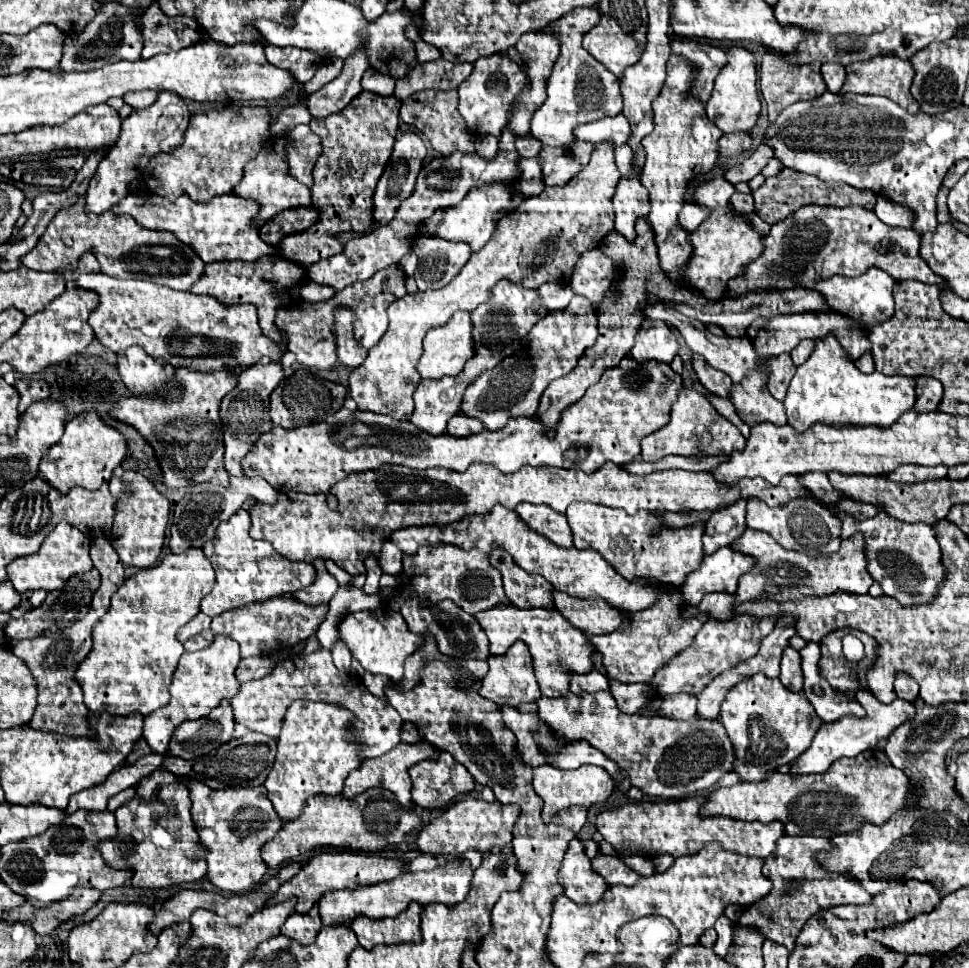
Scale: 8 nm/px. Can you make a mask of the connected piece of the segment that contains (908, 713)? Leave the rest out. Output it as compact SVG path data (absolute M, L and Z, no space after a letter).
M861 690L861 694L857 694L857 700L867 710L867 716L865 718L845 716L837 724L823 724L821 730L817 732L815 740L813 740L813 746L809 746L809 750L805 750L805 754L801 754L801 758L797 758L793 762L791 774L821 774L831 766L831 762L835 762L843 756L851 758L851 756L857 756L857 754L865 752L867 748L875 748L879 744L879 740L889 738L889 734L895 728L899 728L903 722L915 718L915 704L905 702L901 698L897 698L891 704L883 704L871 692Z

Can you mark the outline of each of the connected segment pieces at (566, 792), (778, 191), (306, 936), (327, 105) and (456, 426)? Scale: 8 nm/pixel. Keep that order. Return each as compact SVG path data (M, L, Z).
M539 766L537 770L533 770L533 788L537 792L537 796L545 802L543 806L543 820L549 822L557 812L567 810L569 806L583 806L583 808L591 808L595 804L605 802L611 792L613 792L613 778L609 778L607 770L601 770L601 766L581 766L577 770L557 770L551 766Z
M785 168L779 174L769 176L765 180L765 184L753 192L753 198L755 198L755 212L767 224L779 222L781 218L789 216L789 212L797 210L797 206L803 206L803 204L821 204L821 206L839 206L839 208L857 204L867 210L873 210L875 202L877 202L877 196L871 190L857 190L857 188L853 188L849 184L841 184L841 182L839 184L823 182L815 176L809 176L809 174L791 170L791 168Z
M315 904L305 914L295 912L293 916L289 916L289 920L281 928L283 928L281 934L297 940L299 944L313 944L319 930L323 928L323 922L321 922L321 916L319 916L319 906Z
M349 58L343 72L333 82L325 84L321 90L313 92L307 100L307 108L313 118L327 118L343 110L359 92L361 76L365 72L365 58Z
M455 414L447 422L447 430L445 432L455 434L455 436L469 436L469 434L479 434L483 430L485 430L485 426L477 418L469 418L465 414Z

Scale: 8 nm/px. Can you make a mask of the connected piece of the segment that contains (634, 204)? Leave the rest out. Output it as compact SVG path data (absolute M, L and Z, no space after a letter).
M621 178L613 196L615 208L615 230L621 232L627 240L635 238L635 220L647 216L649 212L649 194L639 182L639 178Z

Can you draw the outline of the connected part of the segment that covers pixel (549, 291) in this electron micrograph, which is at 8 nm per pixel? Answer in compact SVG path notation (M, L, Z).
M543 284L537 288L539 298L543 298L543 308L547 312L555 312L555 310L563 310L569 300L573 298L573 290L569 290L569 286L553 286L553 284Z

